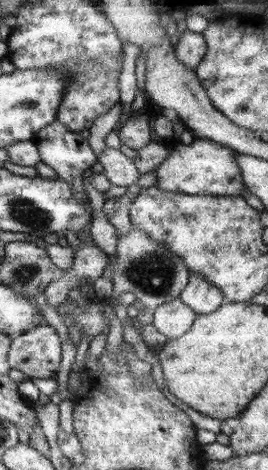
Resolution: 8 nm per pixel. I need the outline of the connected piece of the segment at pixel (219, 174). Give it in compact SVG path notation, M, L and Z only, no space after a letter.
M195 138L190 145L177 144L170 151L170 155L156 168L157 185L160 188L172 193L213 196L237 196L245 192L245 185L239 162L236 160L237 152L230 146L225 146L209 139Z

